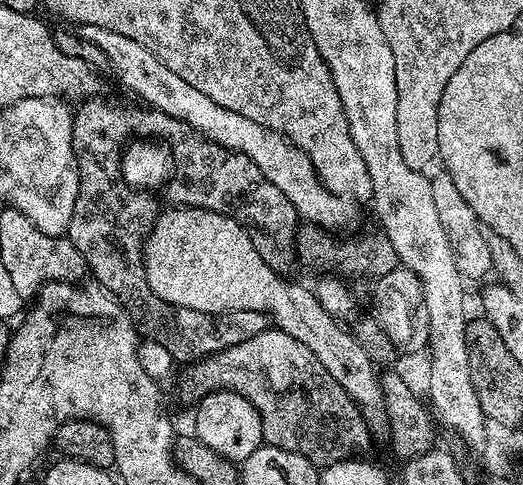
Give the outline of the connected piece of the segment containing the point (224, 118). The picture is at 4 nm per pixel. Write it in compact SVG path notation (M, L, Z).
M86 23L80 24L77 32L84 40L99 45L104 55L108 57L110 70L114 71L118 81L141 98L146 106L186 122L208 140L249 157L261 169L263 175L273 185L278 186L279 191L291 201L291 205L304 222L314 223L317 227L332 233L349 233L354 230L352 227L361 219L361 211L357 208L360 206L354 200L342 199L339 195L331 194L322 185L305 151L300 150L284 135L269 130L249 117L235 113L234 110L223 109L221 105L212 101L211 97L183 81L149 49L131 37L124 36L123 33L115 33L114 30Z

